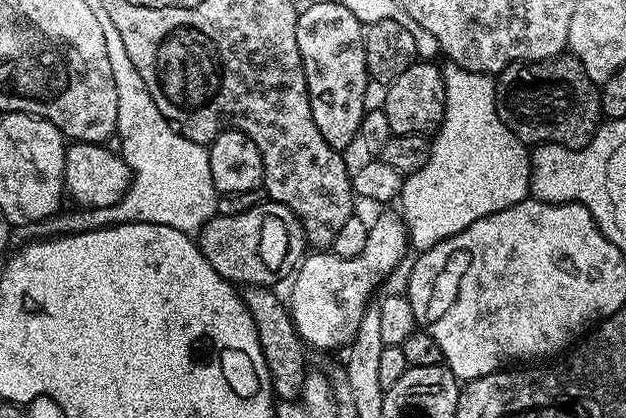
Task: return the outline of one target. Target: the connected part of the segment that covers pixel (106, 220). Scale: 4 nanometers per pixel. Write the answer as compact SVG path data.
M117 34L106 35L104 50L108 50L108 62L112 65L112 82L116 82L116 141L118 140L117 147L120 149L122 160L130 167L130 185L124 198L120 198L120 202L113 204L111 208L87 207L85 210L68 213L65 231L73 234L89 232L92 228L111 228L114 224L155 224L172 226L172 230L180 230L187 234L201 232L206 223L218 215L217 202L220 197L212 182L209 147L192 142L166 120L164 114L160 114L156 102L152 102L152 94L148 94L144 86L144 78L140 78L140 70L132 66L132 58L128 58L124 41Z

